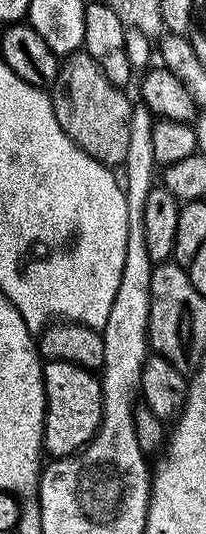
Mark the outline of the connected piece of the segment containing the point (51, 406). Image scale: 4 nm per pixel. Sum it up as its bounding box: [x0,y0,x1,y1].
[41,362,101,459]

